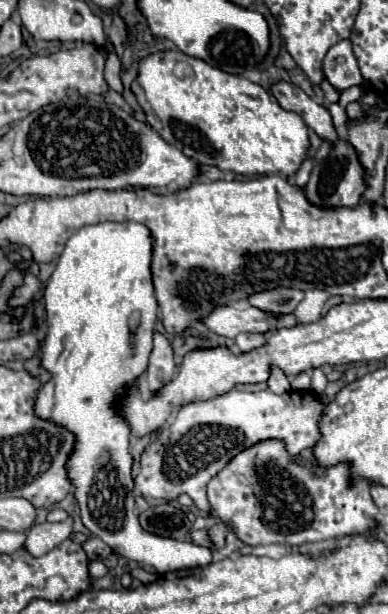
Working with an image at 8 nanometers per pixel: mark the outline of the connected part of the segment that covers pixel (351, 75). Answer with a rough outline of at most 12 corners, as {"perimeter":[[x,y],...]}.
{"perimeter":[[350,40],[324,58],[324,76],[340,92],[366,86]]}

